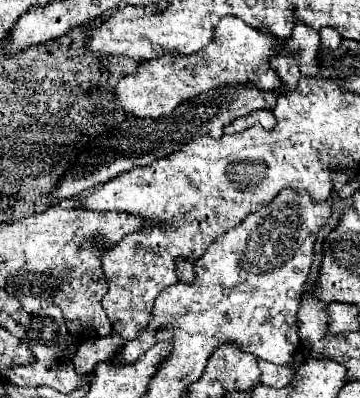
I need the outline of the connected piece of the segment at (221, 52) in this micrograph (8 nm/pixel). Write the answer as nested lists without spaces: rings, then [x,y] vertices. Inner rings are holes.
[[[223,16],[215,28],[215,40],[207,44],[199,54],[145,60],[139,64],[135,74],[123,76],[115,90],[117,102],[127,112],[133,112],[139,118],[159,118],[171,114],[179,104],[191,100],[193,96],[217,86],[251,84],[265,92],[279,90],[281,88],[279,74],[269,64],[275,44],[277,44],[275,38],[265,36],[259,30],[247,26],[241,18]]]

